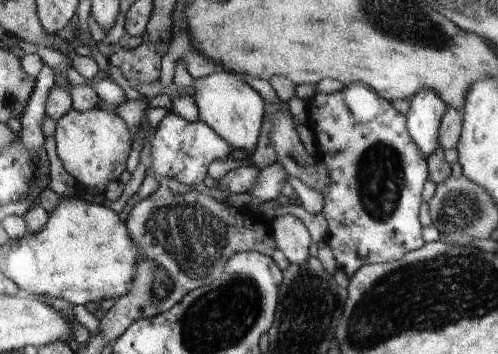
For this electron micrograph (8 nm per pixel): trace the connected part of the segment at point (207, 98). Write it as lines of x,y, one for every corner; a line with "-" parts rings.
213,72
194,79
190,88
193,89
191,95
199,109
199,121
212,126
233,150
245,151
250,157
257,147
257,139
265,117
265,103
261,95
237,75
225,72

